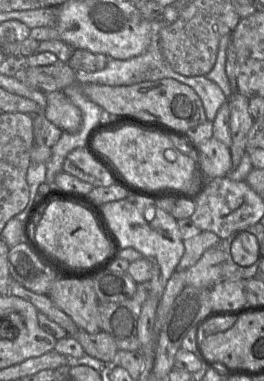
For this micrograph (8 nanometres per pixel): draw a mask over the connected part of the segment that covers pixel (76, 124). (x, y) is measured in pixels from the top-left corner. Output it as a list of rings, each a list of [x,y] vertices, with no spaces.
[[[63,91],[45,93],[44,116],[63,132],[77,133],[82,126],[82,113]]]

